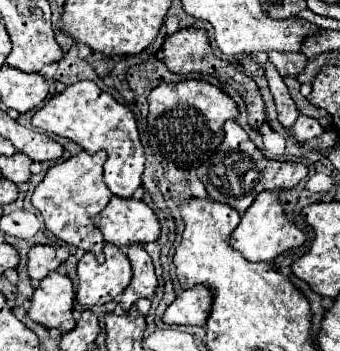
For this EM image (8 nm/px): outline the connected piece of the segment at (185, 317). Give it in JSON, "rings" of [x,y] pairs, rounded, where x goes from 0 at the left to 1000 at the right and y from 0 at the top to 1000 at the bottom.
{"rings":[[[579,812],[521,840],[491,875],[479,920],[491,926],[603,926],[621,892],[621,835],[603,812]]]}

